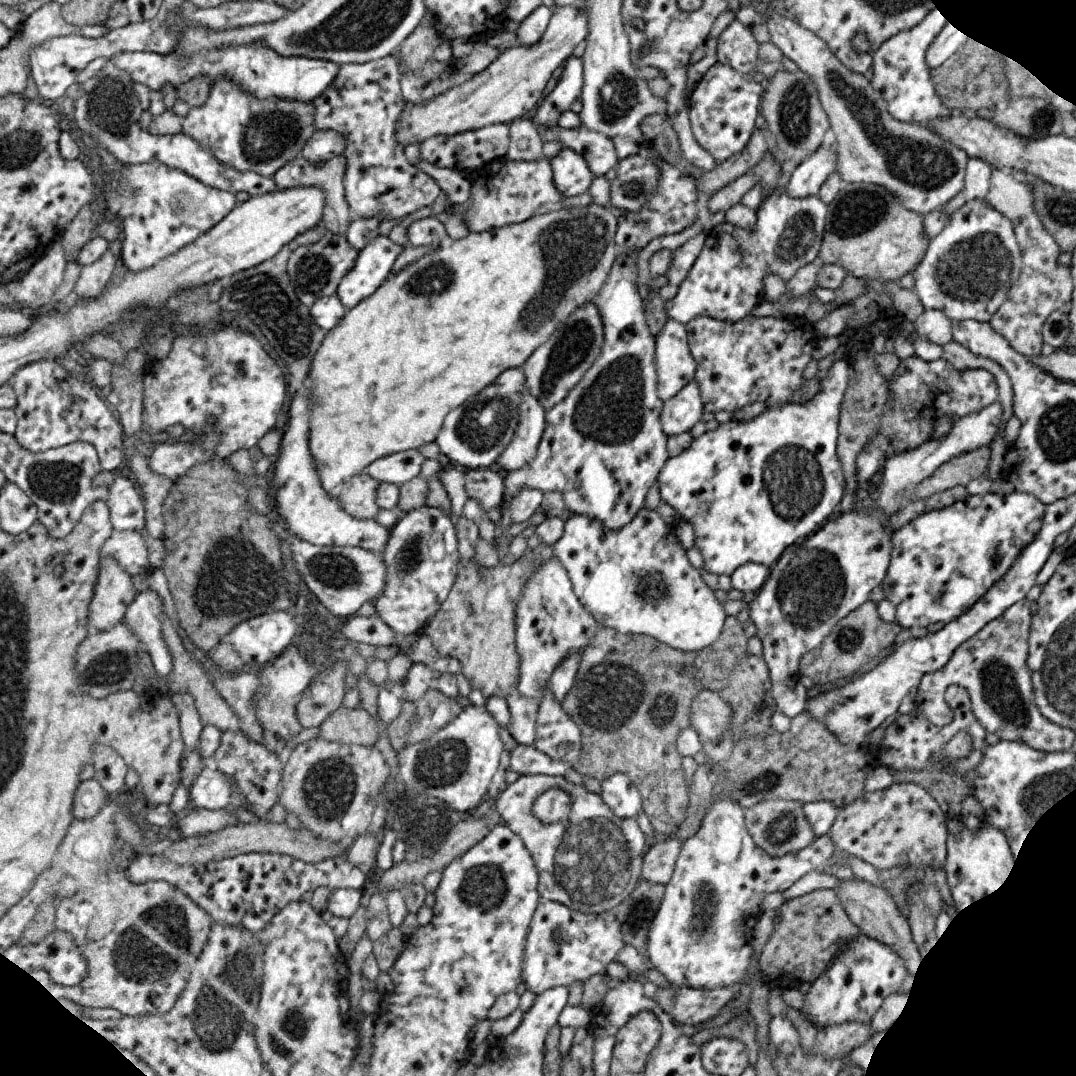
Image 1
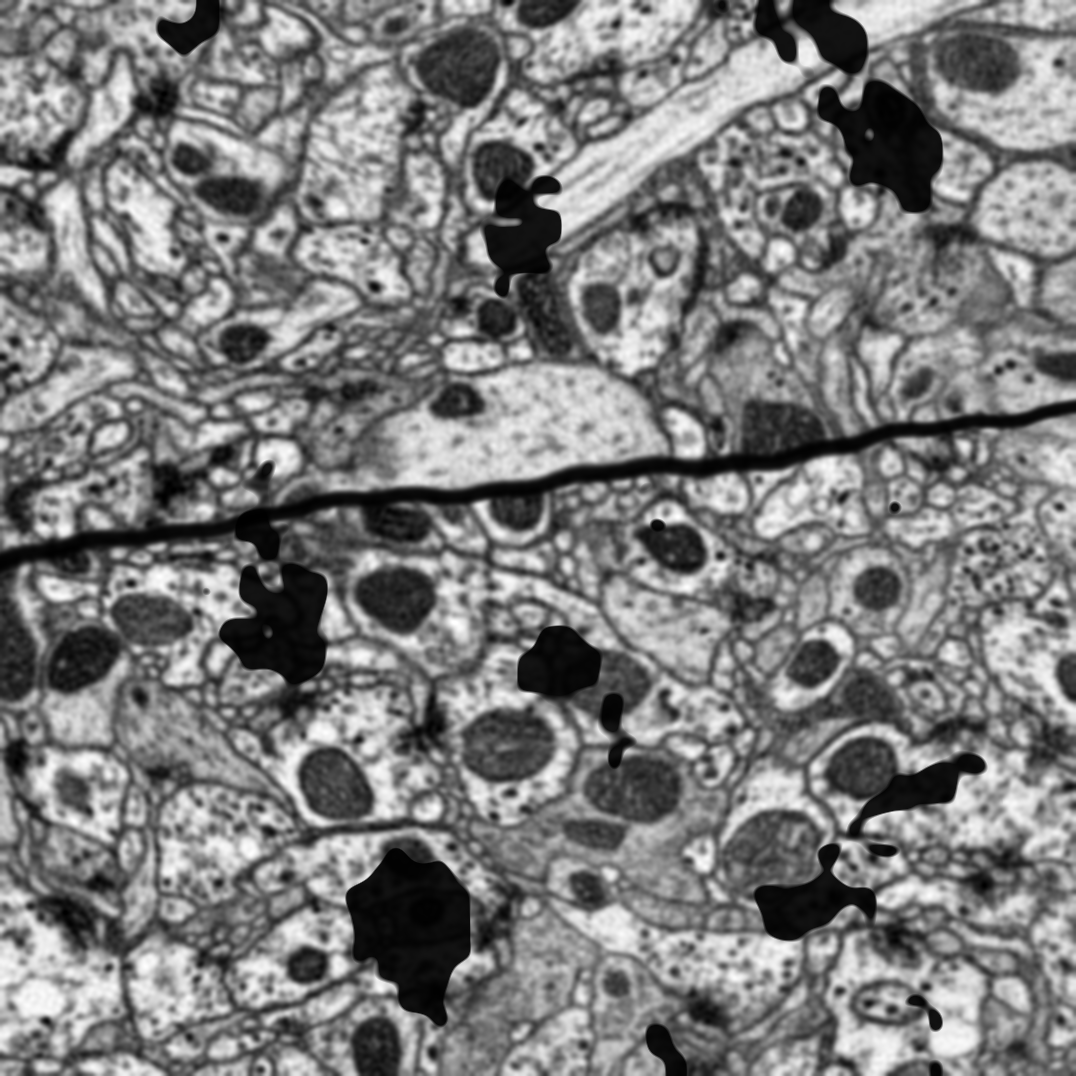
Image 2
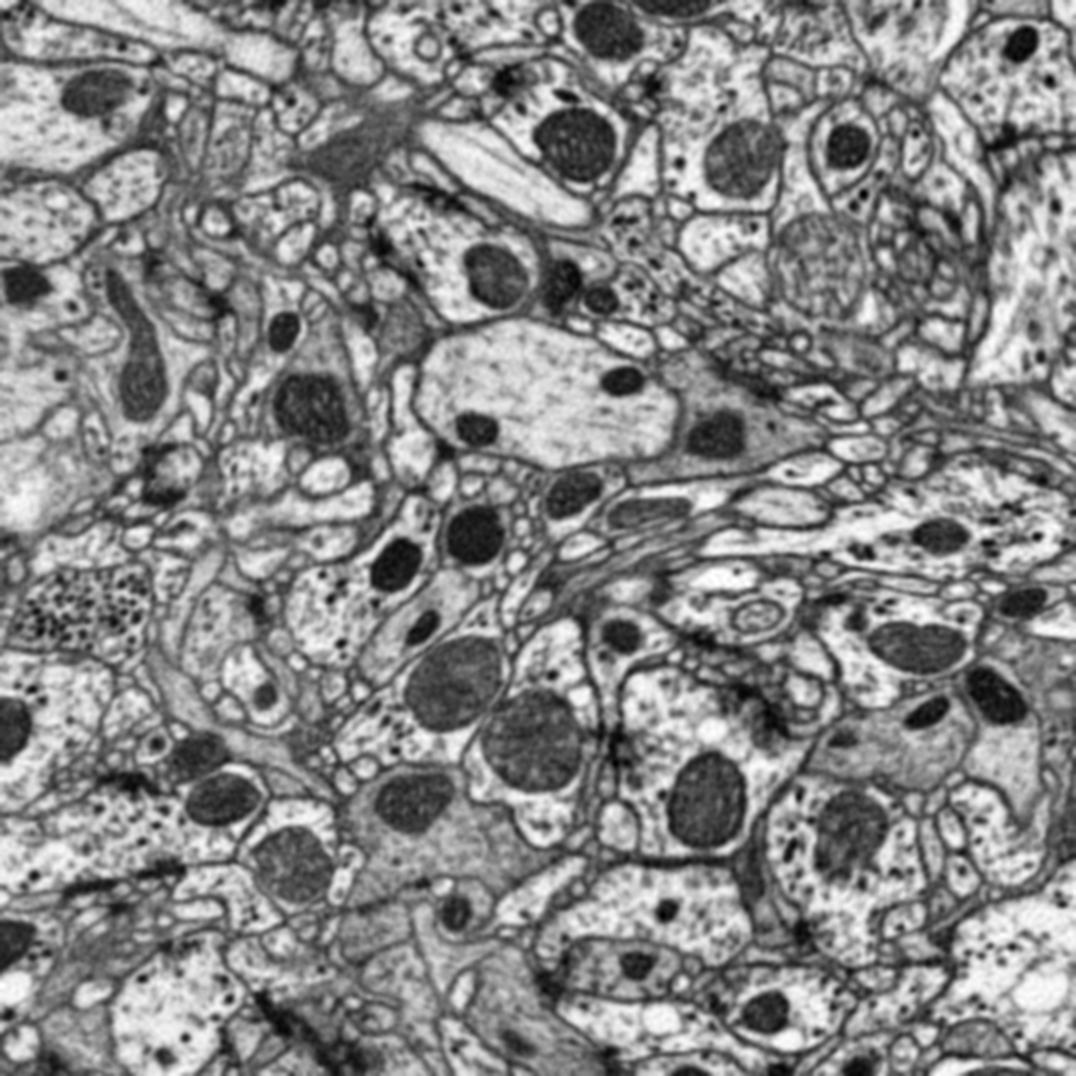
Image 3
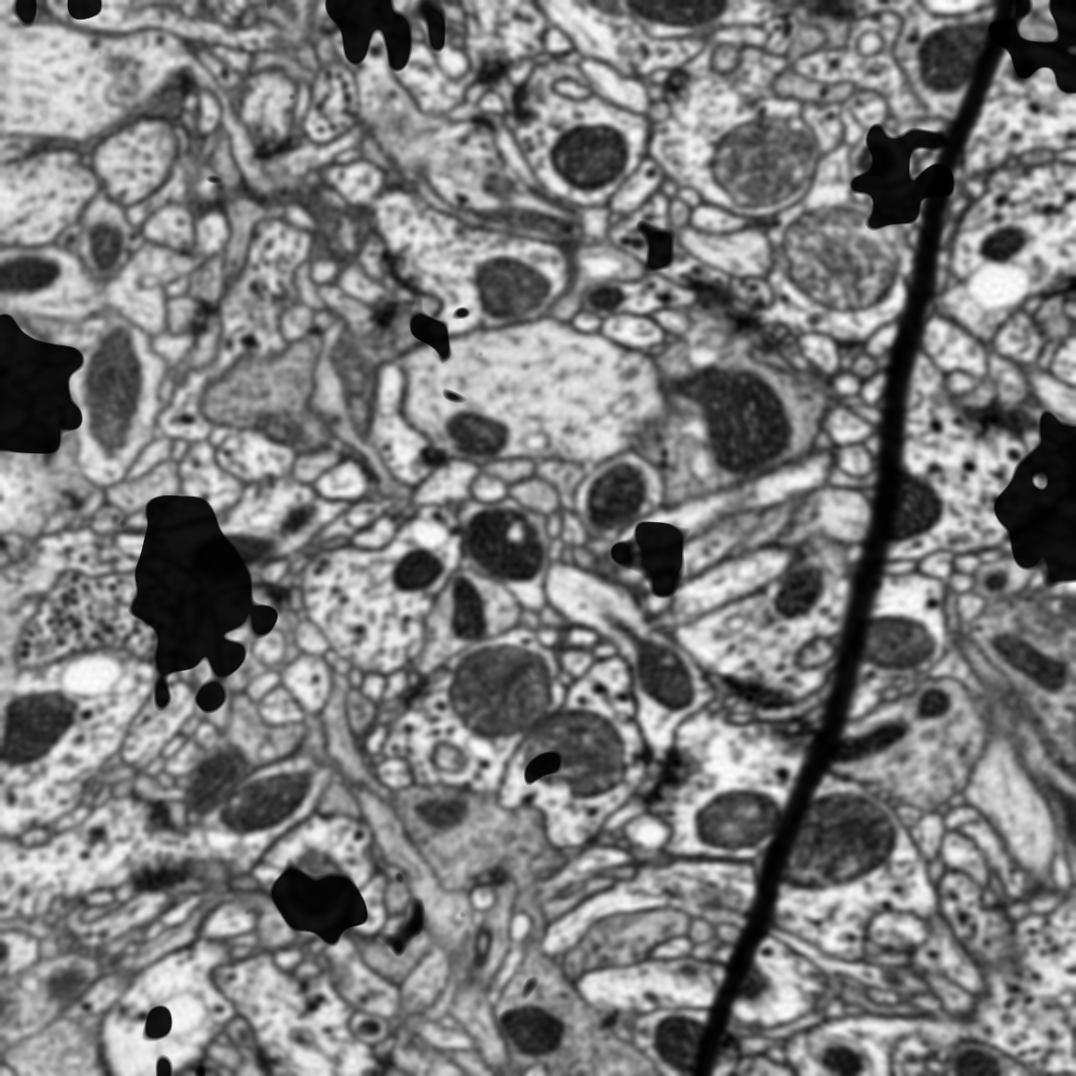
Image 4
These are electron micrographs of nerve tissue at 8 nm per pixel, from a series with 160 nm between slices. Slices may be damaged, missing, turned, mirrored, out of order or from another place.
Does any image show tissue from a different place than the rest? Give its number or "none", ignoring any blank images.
none

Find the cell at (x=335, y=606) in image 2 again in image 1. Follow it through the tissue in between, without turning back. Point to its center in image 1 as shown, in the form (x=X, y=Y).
(x=676, y=367)

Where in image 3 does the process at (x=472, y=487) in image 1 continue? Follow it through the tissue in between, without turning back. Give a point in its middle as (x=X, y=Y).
(x=577, y=547)

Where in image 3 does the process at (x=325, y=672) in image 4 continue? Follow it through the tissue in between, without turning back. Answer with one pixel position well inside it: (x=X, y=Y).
(x=266, y=700)

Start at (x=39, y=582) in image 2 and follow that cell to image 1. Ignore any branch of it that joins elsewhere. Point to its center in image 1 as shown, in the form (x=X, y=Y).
(x=806, y=179)

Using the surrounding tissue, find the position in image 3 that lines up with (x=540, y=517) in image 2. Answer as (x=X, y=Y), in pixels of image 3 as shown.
(x=536, y=520)

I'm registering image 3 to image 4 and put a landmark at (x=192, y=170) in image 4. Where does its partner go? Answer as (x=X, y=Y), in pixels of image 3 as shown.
(x=175, y=187)

